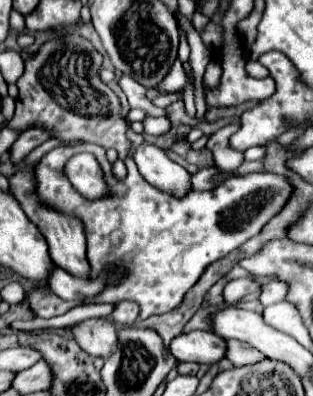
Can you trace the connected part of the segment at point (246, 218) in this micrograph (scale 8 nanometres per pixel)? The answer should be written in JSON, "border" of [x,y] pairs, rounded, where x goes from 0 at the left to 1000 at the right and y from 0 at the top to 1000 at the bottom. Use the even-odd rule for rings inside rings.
{"border":[[[294,361],[166,376],[109,422],[109,457],[115,492],[141,518],[262,558],[281,609],[294,705],[345,669],[396,669],[409,679],[403,705],[351,730],[332,730],[332,745],[313,745],[300,765],[371,765],[396,755],[435,760],[447,770],[441,806],[454,811],[492,790],[556,780],[671,664],[818,598],[837,573],[907,528],[939,487],[939,467],[920,447],[812,432],[741,442],[703,462],[703,472],[671,482],[607,482],[588,503],[556,503],[460,457],[422,396],[409,396],[409,442],[377,452],[358,437],[358,412],[339,402],[339,376]],[[256,381],[307,391],[332,427],[358,497],[326,508],[275,508],[230,477],[217,452],[198,447],[204,412]]]}

